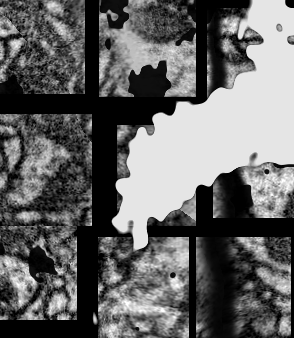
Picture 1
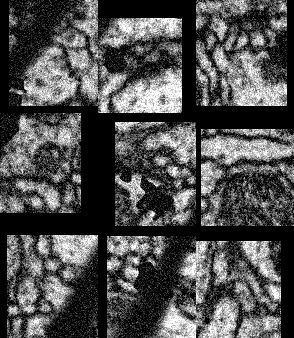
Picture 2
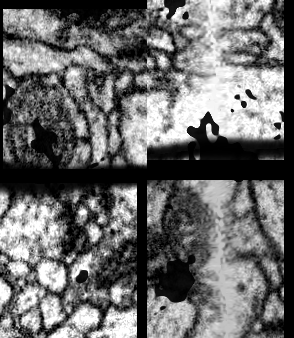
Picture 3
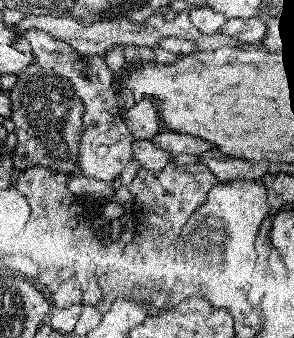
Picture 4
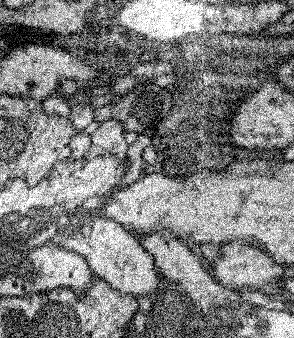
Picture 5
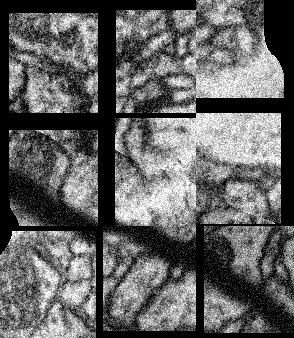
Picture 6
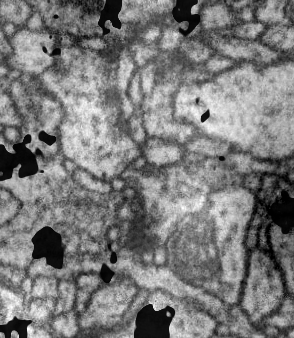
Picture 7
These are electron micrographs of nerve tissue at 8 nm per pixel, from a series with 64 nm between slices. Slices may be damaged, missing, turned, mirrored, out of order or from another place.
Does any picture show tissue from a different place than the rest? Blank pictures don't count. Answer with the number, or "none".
5

